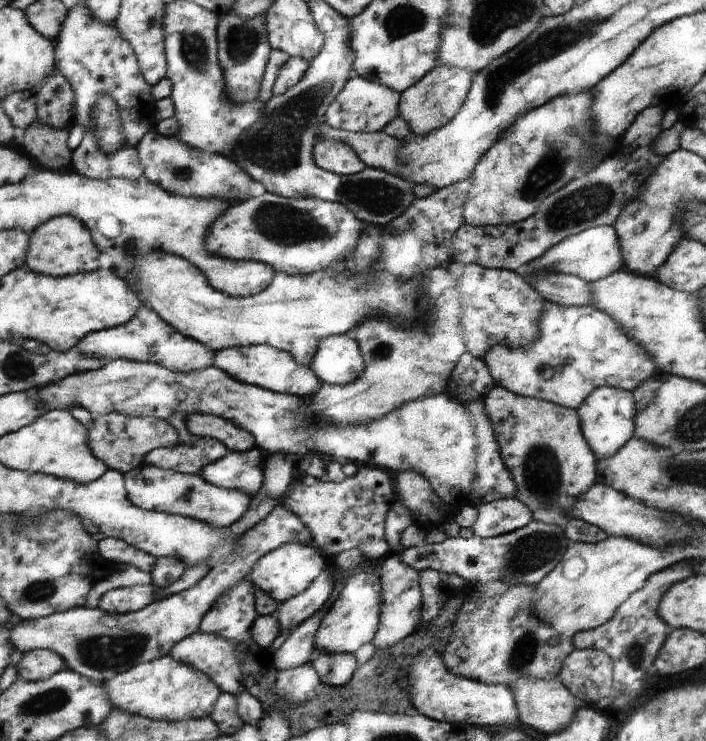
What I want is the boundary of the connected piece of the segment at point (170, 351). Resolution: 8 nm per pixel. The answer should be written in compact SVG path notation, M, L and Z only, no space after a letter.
M141 305L135 313L135 317L128 323L88 334L78 346L84 355L100 359L127 359L142 363L155 363L178 373L194 373L208 369L215 365L216 358L214 351L202 346L195 339L187 338L180 331L176 331L146 305Z

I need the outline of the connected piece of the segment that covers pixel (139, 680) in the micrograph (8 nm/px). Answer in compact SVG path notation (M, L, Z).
M170 654L156 661L135 665L102 683L111 706L128 715L142 716L152 721L177 722L209 717L222 691L210 676L174 659Z

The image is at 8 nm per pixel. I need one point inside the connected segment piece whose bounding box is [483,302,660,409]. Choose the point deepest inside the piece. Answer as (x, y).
(579, 349)

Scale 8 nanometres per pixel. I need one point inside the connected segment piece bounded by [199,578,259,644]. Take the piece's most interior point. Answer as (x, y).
(232, 618)

